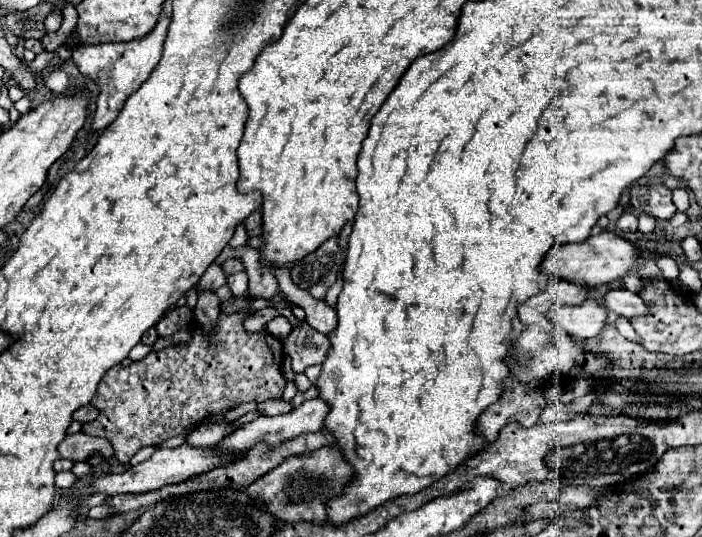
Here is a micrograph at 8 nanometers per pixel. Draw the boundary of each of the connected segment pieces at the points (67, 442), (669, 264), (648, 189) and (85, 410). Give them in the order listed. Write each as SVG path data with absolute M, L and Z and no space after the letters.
M77 432L77 434L69 434L59 444L59 454L61 454L61 458L67 458L73 462L83 462L83 460L89 460L93 454L101 454L101 456L109 458L109 456L113 456L113 448L107 440Z
M658 254L656 257L656 264L663 272L664 278L672 281L678 278L679 268L676 261L668 255Z
M633 184L629 204L635 210L661 220L669 220L675 214L675 206L671 202L671 190L663 184L653 184L653 186Z
M83 406L77 412L73 412L73 420L77 420L79 424L93 422L95 418L97 418L97 408L93 408L93 406Z

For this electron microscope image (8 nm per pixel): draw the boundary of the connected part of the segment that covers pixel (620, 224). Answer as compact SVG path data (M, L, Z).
M623 214L619 220L617 220L617 228L621 232L637 232L637 218L633 214Z

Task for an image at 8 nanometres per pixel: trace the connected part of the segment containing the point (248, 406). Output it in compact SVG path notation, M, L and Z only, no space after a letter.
M256 402L243 403L235 407L234 409L230 410L226 414L225 419L227 422L233 422L234 420L238 419L239 417L243 416L249 411L256 411L256 410L257 410Z

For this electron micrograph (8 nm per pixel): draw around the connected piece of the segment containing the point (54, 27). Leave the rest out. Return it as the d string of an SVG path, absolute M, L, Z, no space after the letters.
M51 11L44 21L45 29L47 33L56 32L62 23L63 16L57 11Z

